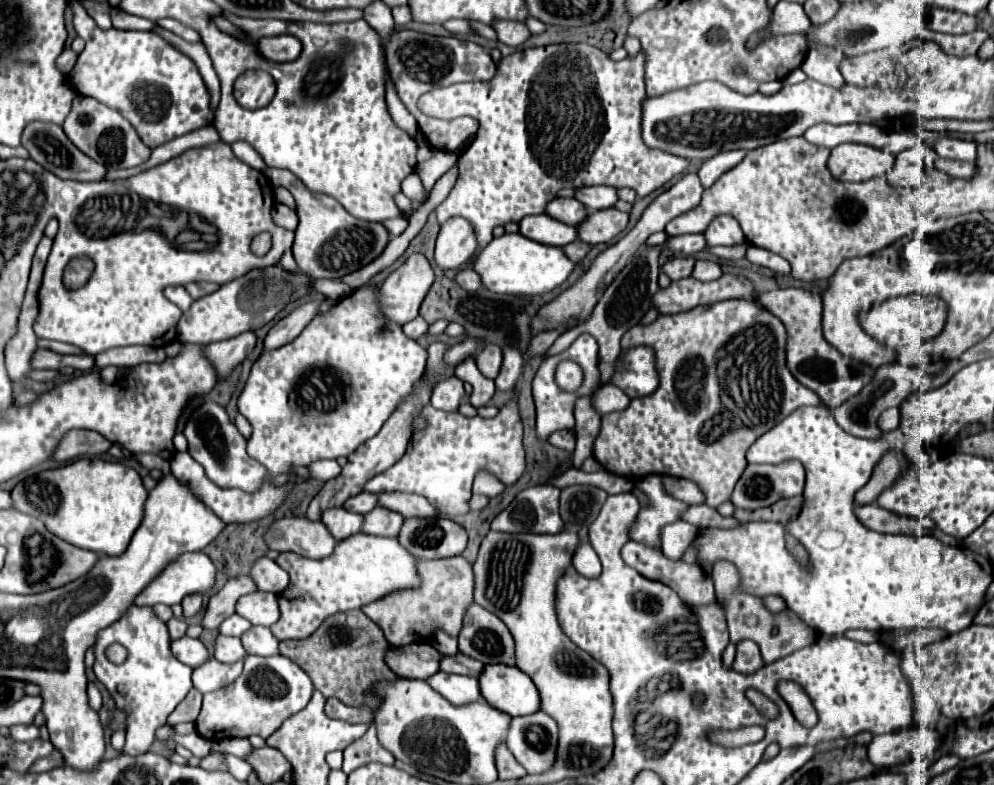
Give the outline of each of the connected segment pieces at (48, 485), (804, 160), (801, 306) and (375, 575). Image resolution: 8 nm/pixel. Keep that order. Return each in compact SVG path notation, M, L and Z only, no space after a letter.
M96 457L76 459L64 467L28 477L10 495L14 497L14 509L44 521L56 537L94 553L120 555L142 521L142 505L148 491L132 467Z
M804 137L774 141L770 145L748 151L748 157L742 163L726 171L712 187L704 191L698 207L690 209L690 213L682 213L672 219L666 225L666 233L670 237L686 233L704 233L714 217L732 215L734 219L738 219L750 245L768 249L790 261L792 277L804 283L826 281L834 275L834 271L844 259L870 255L906 235L906 219L900 201L902 191L898 187L892 187L884 177L874 177L864 183L838 181L832 177L826 165L828 157L828 149L818 149L816 145L810 145Z
M774 289L768 293L762 293L758 297L758 301L770 309L770 313L774 313L788 329L788 343L786 343L786 361L788 361L788 369L790 373L794 373L794 377L810 387L824 405L828 407L840 407L842 403L846 403L850 397L858 395L862 391L862 387L866 387L874 375L876 375L876 367L858 361L858 359L850 359L846 355L842 355L836 347L832 347L824 337L822 337L822 329L820 329L820 321L822 321L822 297L818 293L810 293L806 289Z
M356 533L354 537L340 541L332 557L310 559L296 553L280 553L276 563L290 573L290 585L278 595L280 619L270 629L278 639L306 639L328 617L350 609L362 609L364 605L378 601L390 593L416 589L422 583L418 563L396 537L380 537L368 533Z

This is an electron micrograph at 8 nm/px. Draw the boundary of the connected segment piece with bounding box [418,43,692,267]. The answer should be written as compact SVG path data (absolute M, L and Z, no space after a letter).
M562 43L526 49L504 57L498 63L498 71L492 81L436 87L420 97L420 111L430 117L454 119L460 115L470 115L480 121L476 139L464 155L458 157L456 185L436 207L436 219L440 225L444 225L450 217L462 217L472 225L478 239L478 249L470 261L470 267L474 267L480 251L492 241L494 227L520 223L526 215L544 213L546 205L556 199L558 191L564 187L630 187L638 193L638 197L646 197L688 169L692 161L686 157L678 157L662 149L650 149L642 139L642 105L646 101L644 65L644 51L624 61L612 61L608 53L602 53L586 43Z

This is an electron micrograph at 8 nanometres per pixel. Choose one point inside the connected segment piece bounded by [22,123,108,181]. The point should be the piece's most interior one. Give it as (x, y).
(48, 145)

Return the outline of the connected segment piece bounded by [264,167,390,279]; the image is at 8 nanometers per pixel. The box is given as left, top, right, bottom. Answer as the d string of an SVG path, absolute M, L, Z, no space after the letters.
M266 167L264 175L270 179L272 185L286 187L298 203L296 213L298 213L300 223L296 229L292 253L294 253L294 259L302 273L306 273L314 279L322 279L322 277L342 279L344 275L354 273L354 271L362 269L364 265L372 263L386 249L386 245L390 241L390 233L384 233L382 223L356 219L332 197L306 191L302 181L298 181L298 177L294 177L288 169Z

